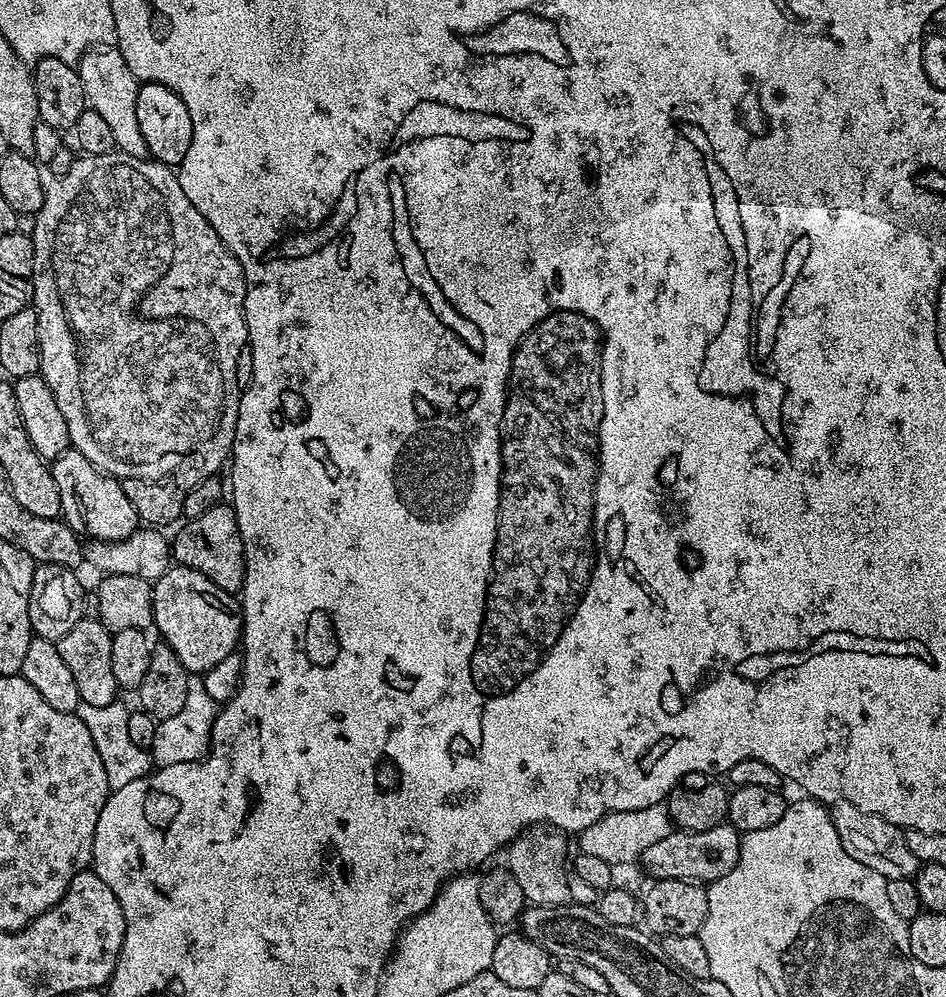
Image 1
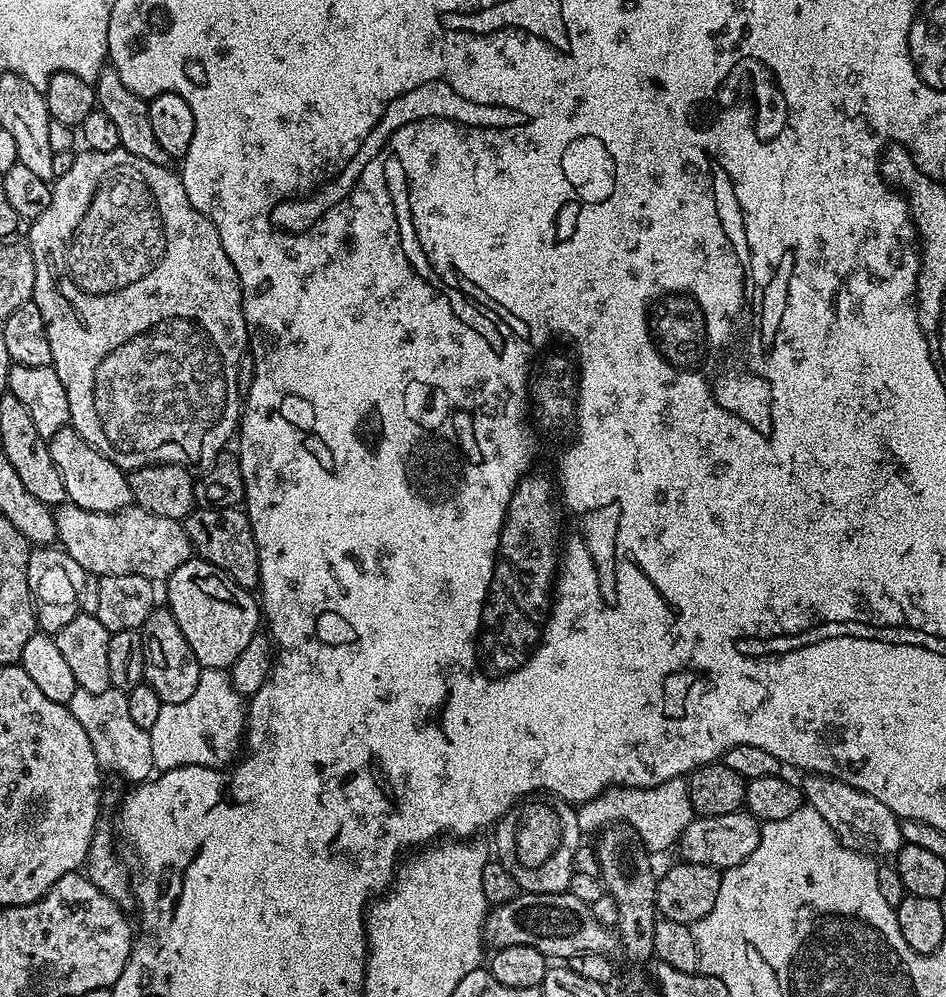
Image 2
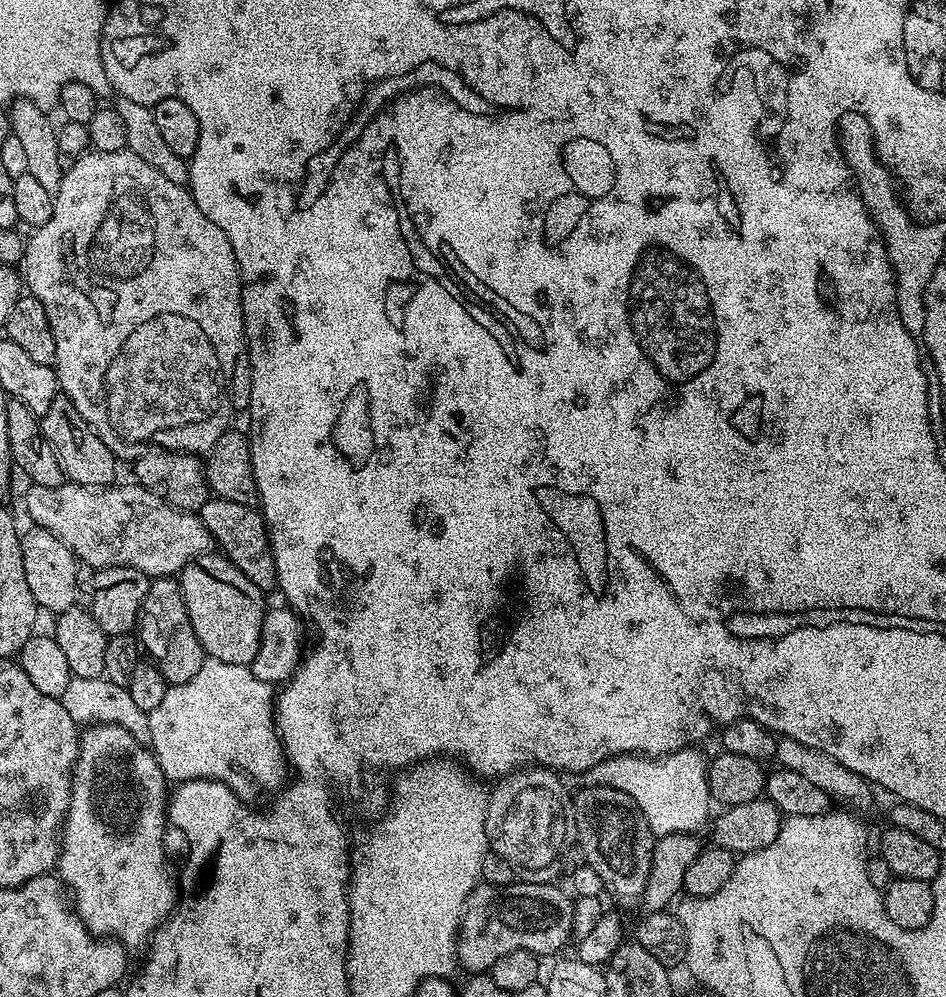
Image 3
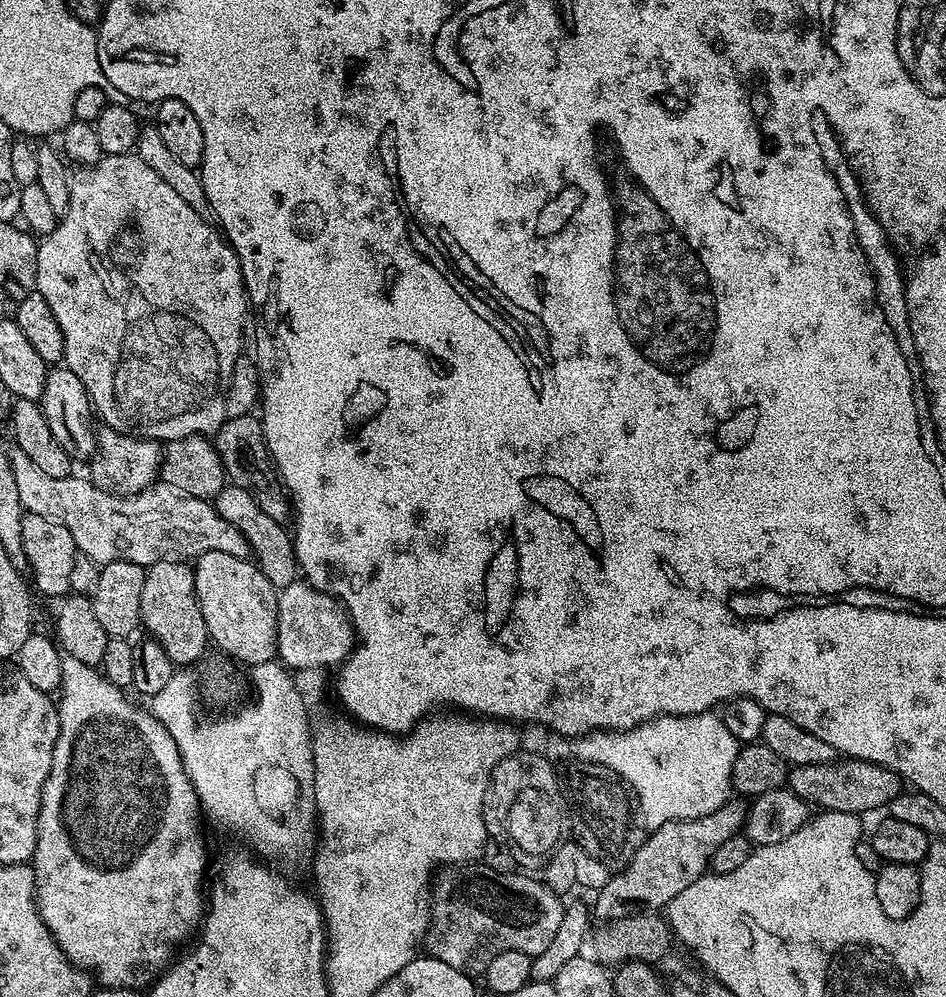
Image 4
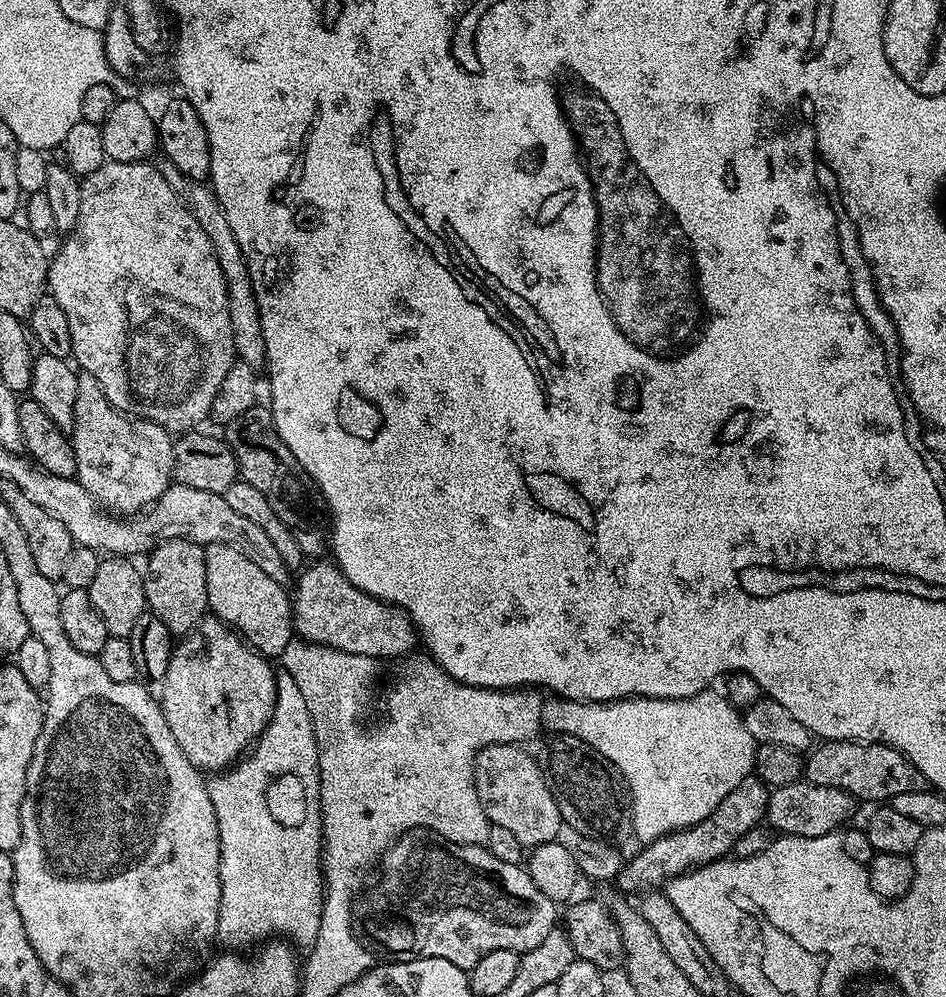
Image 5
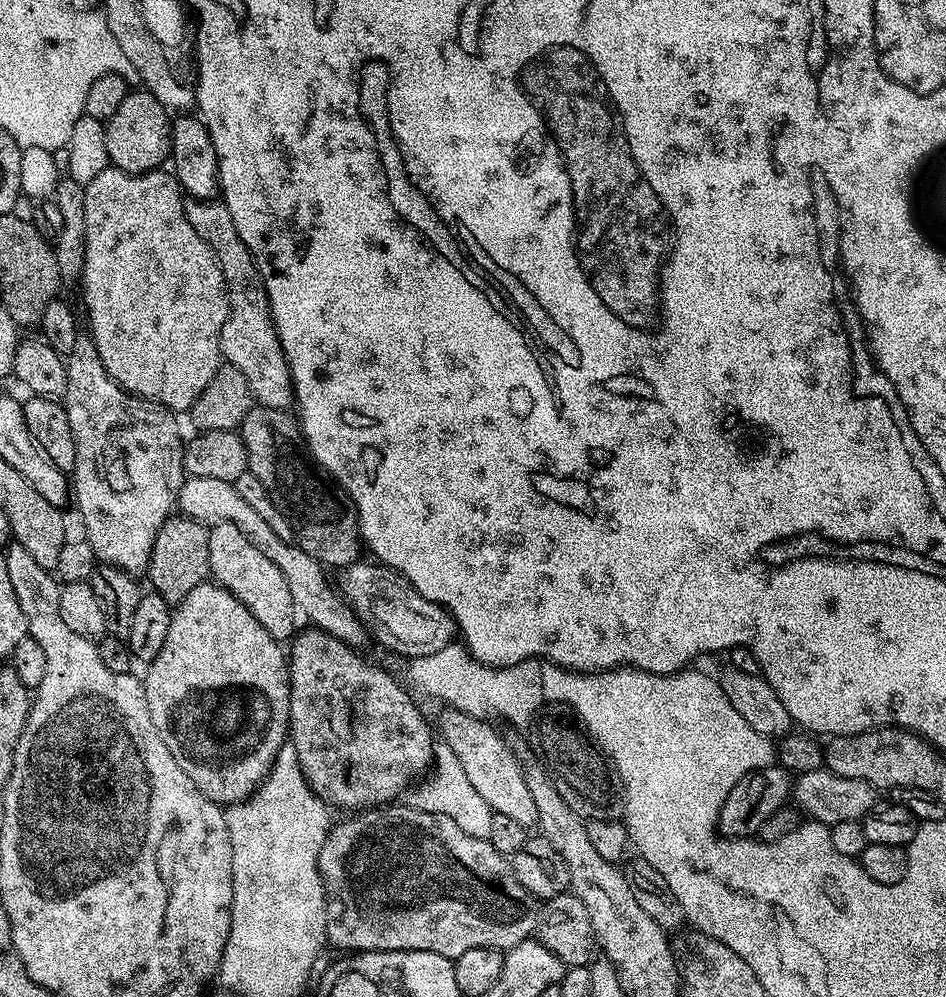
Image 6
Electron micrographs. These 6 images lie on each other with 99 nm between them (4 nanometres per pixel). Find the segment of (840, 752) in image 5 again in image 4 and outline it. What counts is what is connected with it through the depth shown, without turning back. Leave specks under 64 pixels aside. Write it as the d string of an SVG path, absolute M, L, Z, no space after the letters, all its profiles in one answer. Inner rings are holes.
M841 759L831 764L798 764L788 773L787 787L810 806L828 812L865 814L875 808L887 809L891 800L902 790L902 781L895 772L865 760Z

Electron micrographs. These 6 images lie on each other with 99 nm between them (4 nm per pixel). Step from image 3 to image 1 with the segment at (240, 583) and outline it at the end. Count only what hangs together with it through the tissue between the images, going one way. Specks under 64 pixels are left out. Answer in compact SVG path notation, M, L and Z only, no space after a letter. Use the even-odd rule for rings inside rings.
M176 564L162 574L152 584L152 623L155 631L160 631L159 639L167 644L182 666L189 674L203 674L210 670L210 666L218 666L222 658L237 651L242 640L244 618L240 610L239 599L233 593L222 590L222 586L214 586L206 574L198 574L198 570L190 570L186 566Z

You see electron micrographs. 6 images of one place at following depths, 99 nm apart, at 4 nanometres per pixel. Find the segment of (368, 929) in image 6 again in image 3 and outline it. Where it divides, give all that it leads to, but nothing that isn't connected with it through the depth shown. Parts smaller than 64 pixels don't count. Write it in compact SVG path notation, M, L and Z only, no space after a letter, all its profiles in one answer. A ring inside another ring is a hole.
M513 882L504 888L495 888L492 884L479 883L475 890L468 895L468 900L464 903L464 911L460 917L460 930L456 933L456 958L461 969L465 968L465 973L468 974L484 974L487 973L493 966L494 962L498 962L498 958L502 958L505 954L514 954L514 950L526 950L533 952L536 956L547 958L551 952L556 952L563 946L567 940L573 939L572 934L572 906L574 903L573 897L567 891L564 892L560 888L555 888L552 884L541 882L539 884L525 884L523 882Z

